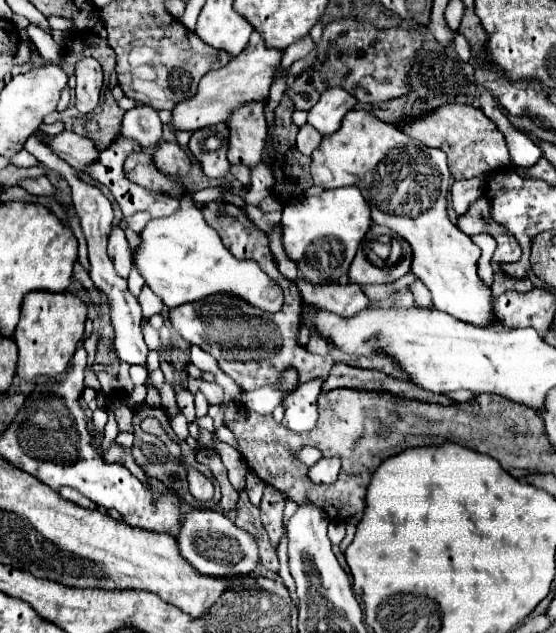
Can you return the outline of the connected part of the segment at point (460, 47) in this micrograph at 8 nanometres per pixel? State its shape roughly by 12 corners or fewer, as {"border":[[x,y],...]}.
{"border":[[455,31],[455,49],[463,61],[471,59],[469,41]]}

